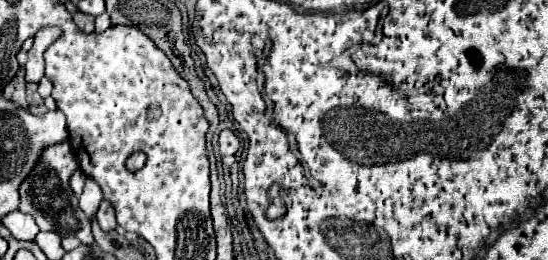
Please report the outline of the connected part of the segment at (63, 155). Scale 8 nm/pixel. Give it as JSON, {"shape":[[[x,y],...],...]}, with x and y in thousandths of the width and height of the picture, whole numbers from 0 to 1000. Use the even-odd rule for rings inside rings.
{"shape":[[[122,538],[111,554],[89,562],[89,577],[75,592],[75,623],[68,623],[68,638],[60,638],[60,654],[53,662],[53,685],[46,685],[46,708],[38,708],[35,808],[60,831],[60,846],[75,885],[104,892],[111,908],[137,900],[151,938],[170,938],[173,923],[166,900],[162,838],[144,800],[144,769],[126,715],[126,677],[130,662],[137,662],[137,646],[141,646],[141,615]]]}

